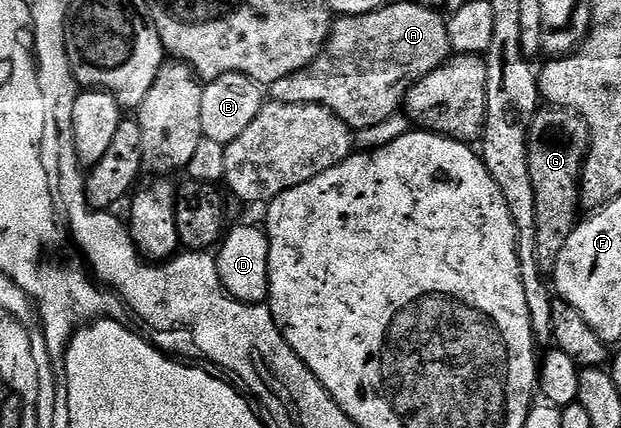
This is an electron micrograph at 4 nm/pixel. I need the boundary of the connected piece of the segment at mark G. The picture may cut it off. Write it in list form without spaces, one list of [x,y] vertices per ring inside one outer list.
[[[541,109],[532,118],[528,127],[528,168],[530,185],[534,185],[534,209],[536,210],[536,259],[541,268],[551,269],[558,261],[570,233],[576,228],[578,214],[576,206],[581,206],[580,169],[588,156],[588,127],[579,115],[568,109]]]

